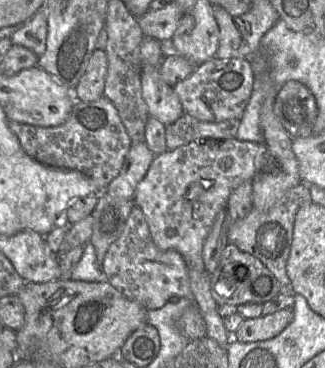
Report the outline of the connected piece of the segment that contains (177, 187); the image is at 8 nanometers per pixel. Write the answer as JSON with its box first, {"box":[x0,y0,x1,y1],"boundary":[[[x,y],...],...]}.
{"box":[133,138,266,347],"boundary":[[[237,138],[192,141],[156,155],[133,198],[134,204],[146,217],[157,247],[175,250],[185,259],[194,303],[204,317],[207,336],[226,347],[232,335],[227,332],[224,318],[218,313],[218,303],[212,295],[203,246],[217,214],[226,209],[230,194],[243,182],[253,180],[259,168],[266,171],[266,161],[262,143]]]}

